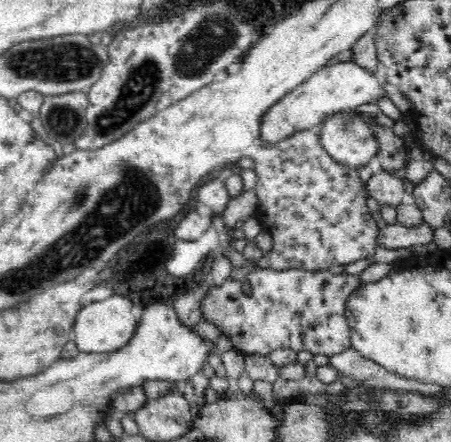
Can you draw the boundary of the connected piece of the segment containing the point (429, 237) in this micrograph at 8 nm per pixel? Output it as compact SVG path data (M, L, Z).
M422 222L415 227L398 223L386 225L378 232L378 247L385 249L411 248L418 245L430 245L434 240L434 231L428 223Z

